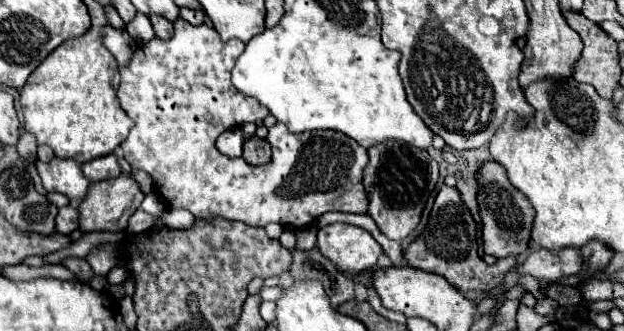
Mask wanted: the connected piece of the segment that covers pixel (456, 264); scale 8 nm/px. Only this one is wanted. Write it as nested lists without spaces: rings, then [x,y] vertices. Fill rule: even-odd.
[[[445,184],[441,186],[435,198],[425,230],[403,250],[403,258],[413,268],[427,270],[427,272],[447,278],[461,292],[469,292],[469,290],[489,292],[491,288],[497,288],[503,282],[505,272],[509,272],[509,268],[515,264],[515,256],[498,259],[493,266],[481,260],[481,256],[477,254],[475,220],[471,218],[469,210],[461,202],[459,192]]]

